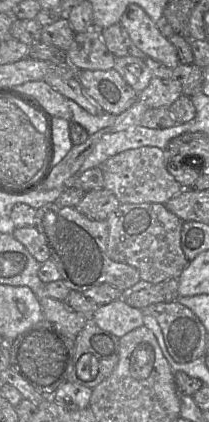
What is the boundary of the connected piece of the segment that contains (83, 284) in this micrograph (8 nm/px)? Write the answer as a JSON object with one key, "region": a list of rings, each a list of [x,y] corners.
{"region":[[[52,202],[36,210],[34,227],[43,237],[61,280],[71,290],[84,292],[107,283],[125,292],[141,280],[136,268],[108,257],[106,247],[109,228],[106,220],[92,220],[76,207],[59,207]]]}

